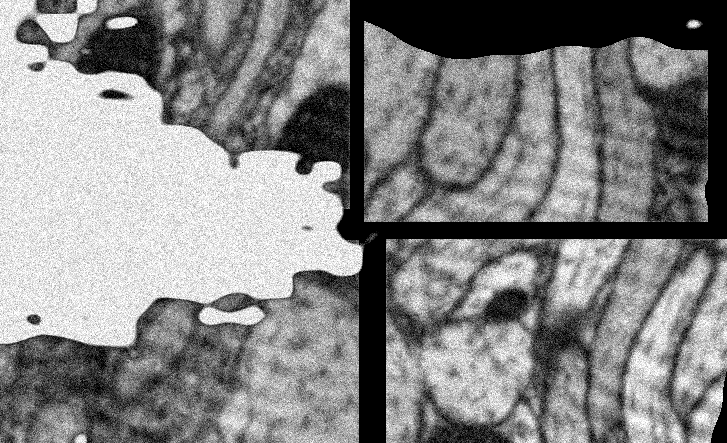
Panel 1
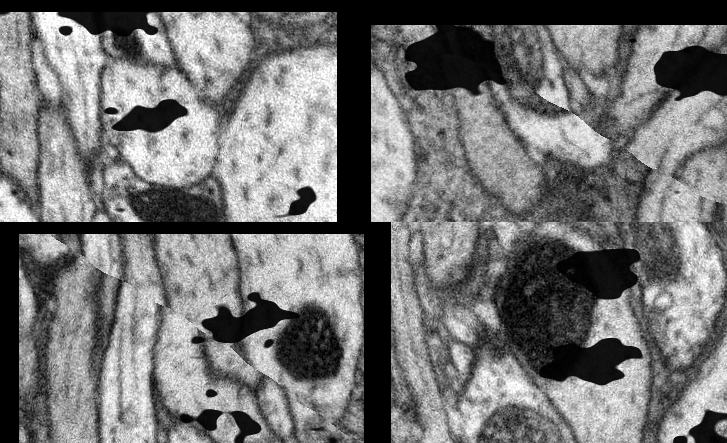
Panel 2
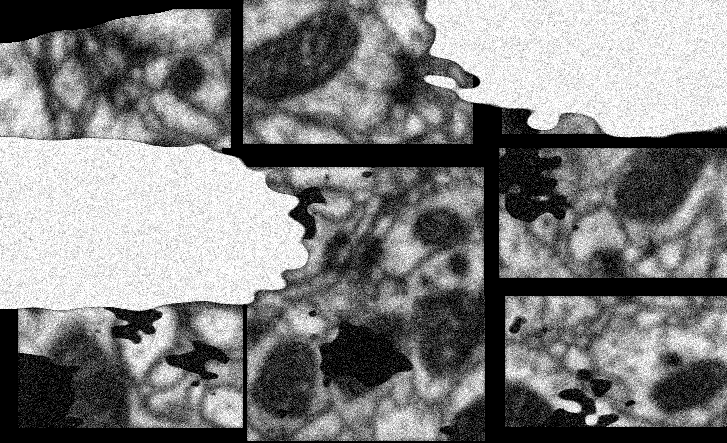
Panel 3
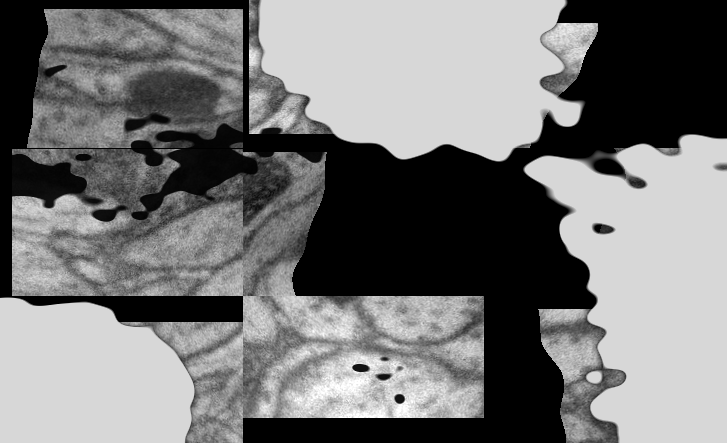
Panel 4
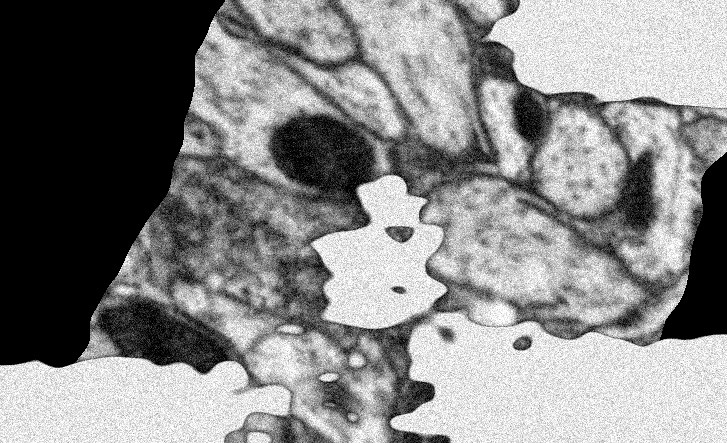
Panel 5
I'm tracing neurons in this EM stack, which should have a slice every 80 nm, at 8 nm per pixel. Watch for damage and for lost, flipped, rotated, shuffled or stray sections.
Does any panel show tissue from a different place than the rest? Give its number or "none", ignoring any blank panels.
3

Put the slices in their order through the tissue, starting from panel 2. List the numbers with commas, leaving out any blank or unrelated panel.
2, 1, 5, 4

